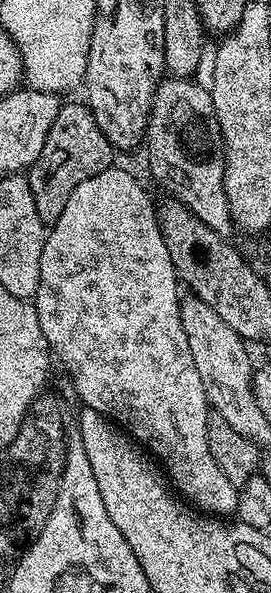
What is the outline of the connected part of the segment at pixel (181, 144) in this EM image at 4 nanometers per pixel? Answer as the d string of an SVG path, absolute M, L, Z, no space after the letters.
M165 77L157 84L157 92L153 94L153 103L149 106L149 117L145 125L144 142L149 142L149 155L153 158L153 175L173 194L172 198L181 206L186 207L195 217L199 217L199 221L203 221L212 231L225 233L230 230L231 220L229 218L229 206L227 205L227 197L225 196L225 144L221 141L221 132L217 125L217 114L215 113L215 105L213 99L209 95L208 86L195 83L192 78L174 78Z

